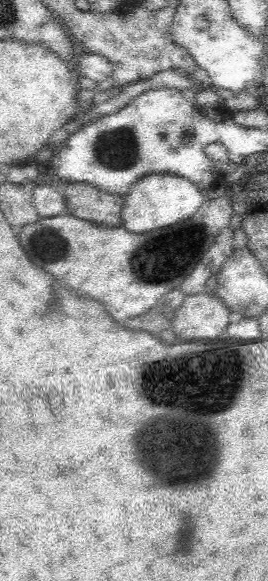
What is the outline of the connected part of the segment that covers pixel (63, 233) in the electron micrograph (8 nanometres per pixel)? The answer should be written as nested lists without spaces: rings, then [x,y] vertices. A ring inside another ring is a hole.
[[[228,196],[202,202],[202,207],[190,219],[180,221],[172,227],[158,229],[152,233],[132,233],[123,225],[122,227],[104,227],[91,221],[84,221],[73,215],[54,215],[40,217],[38,221],[25,225],[17,230],[22,247],[26,249],[32,263],[52,273],[56,281],[62,281],[66,287],[78,291],[78,295],[88,295],[96,301],[100,301],[114,321],[138,317],[152,309],[161,297],[172,289],[178,288],[196,267],[201,257],[210,249],[216,236],[229,227],[232,217],[232,201]]]

